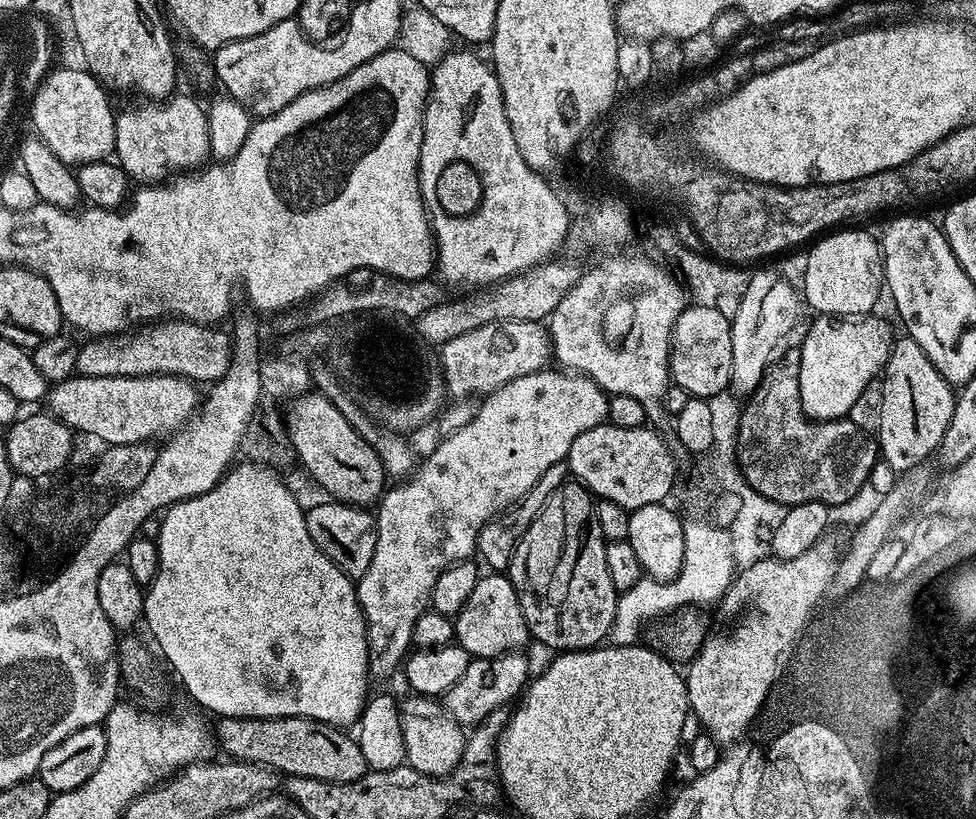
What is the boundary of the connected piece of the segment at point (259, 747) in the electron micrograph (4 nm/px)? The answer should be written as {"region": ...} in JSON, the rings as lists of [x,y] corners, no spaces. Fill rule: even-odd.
{"region":[[[226,716],[215,721],[216,724],[216,736],[214,732],[214,740],[220,743],[220,748],[225,752],[225,757],[231,758],[233,761],[242,764],[261,764],[263,768],[271,768],[273,772],[277,774],[283,774],[285,777],[289,776],[301,776],[302,778],[318,778],[319,780],[325,780],[331,784],[349,784],[354,782],[356,777],[363,776],[366,771],[366,765],[362,754],[358,750],[358,744],[355,739],[352,740],[347,736],[347,731],[341,730],[339,727],[331,724],[324,724],[320,720],[311,720],[305,716],[271,716],[265,720],[255,720],[254,718],[246,718],[245,716]]]}

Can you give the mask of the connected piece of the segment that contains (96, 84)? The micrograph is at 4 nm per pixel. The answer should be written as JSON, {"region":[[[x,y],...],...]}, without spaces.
{"region":[[[56,66],[37,84],[40,85],[32,96],[35,135],[46,146],[50,146],[50,150],[54,150],[54,154],[63,164],[79,166],[89,164],[92,160],[103,160],[115,149],[116,112],[104,93],[105,85],[91,72]]]}

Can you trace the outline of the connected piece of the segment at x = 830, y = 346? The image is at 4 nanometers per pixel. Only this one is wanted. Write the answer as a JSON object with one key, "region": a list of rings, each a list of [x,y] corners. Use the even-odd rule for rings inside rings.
{"region":[[[872,314],[863,318],[817,315],[816,321],[807,325],[805,338],[799,345],[802,366],[798,374],[798,390],[802,410],[810,420],[847,417],[867,384],[883,373],[894,335],[886,321],[874,317]]]}

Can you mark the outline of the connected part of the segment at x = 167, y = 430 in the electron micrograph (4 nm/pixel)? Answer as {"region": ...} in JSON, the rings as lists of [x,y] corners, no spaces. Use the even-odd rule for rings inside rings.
{"region":[[[73,374],[47,393],[46,404],[52,407],[49,408],[51,415],[68,428],[101,440],[101,445],[142,444],[155,441],[155,436],[171,437],[193,419],[198,408],[198,396],[196,400],[196,392],[192,388],[195,388],[193,381],[183,376],[84,377]]]}

